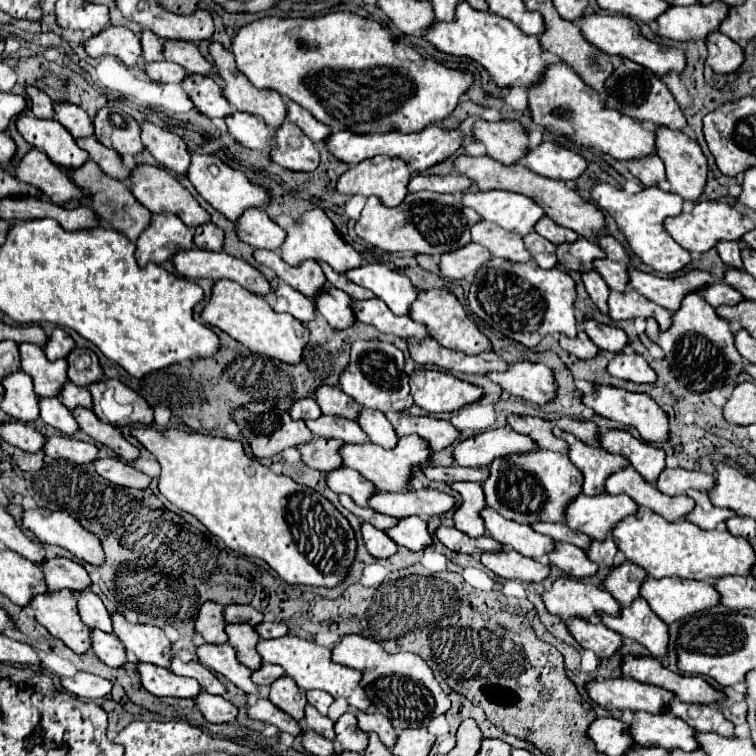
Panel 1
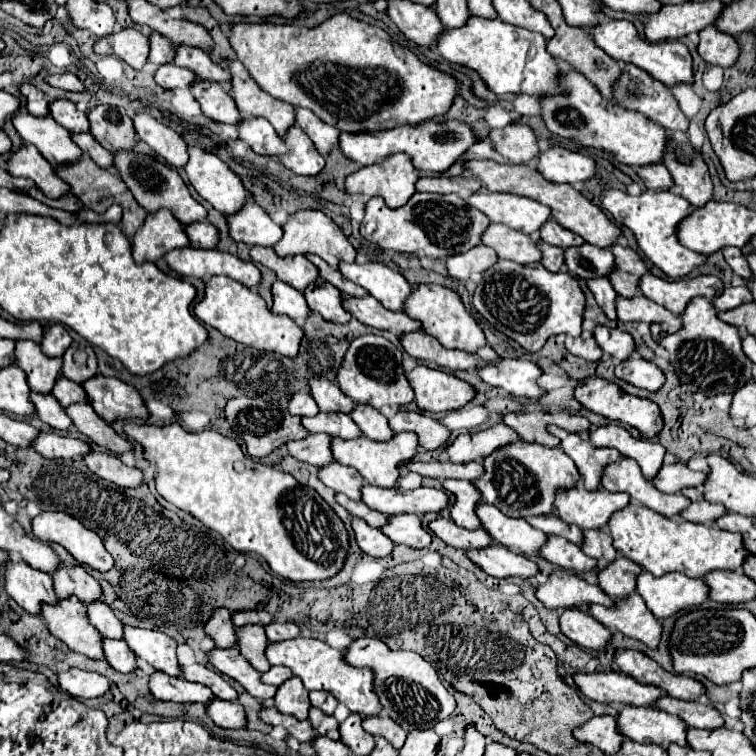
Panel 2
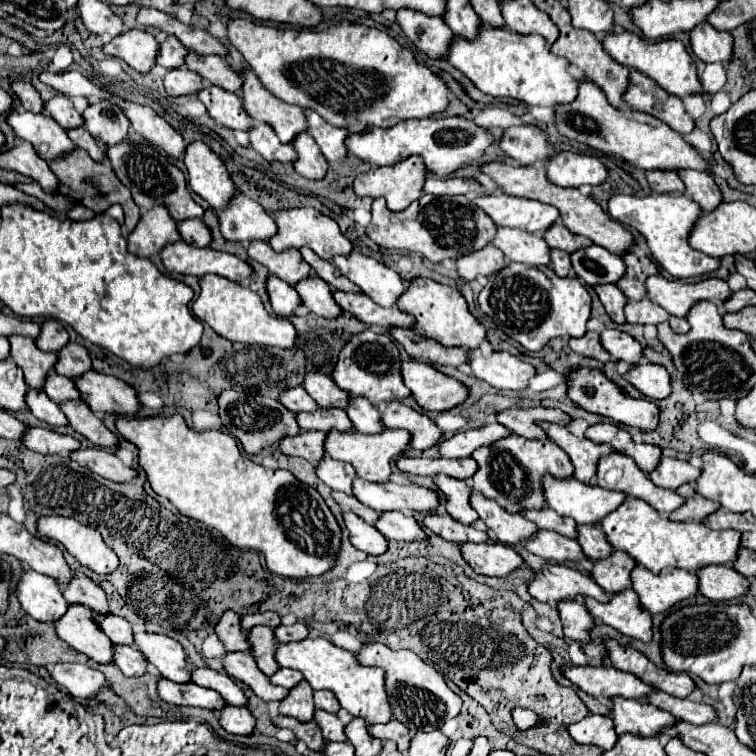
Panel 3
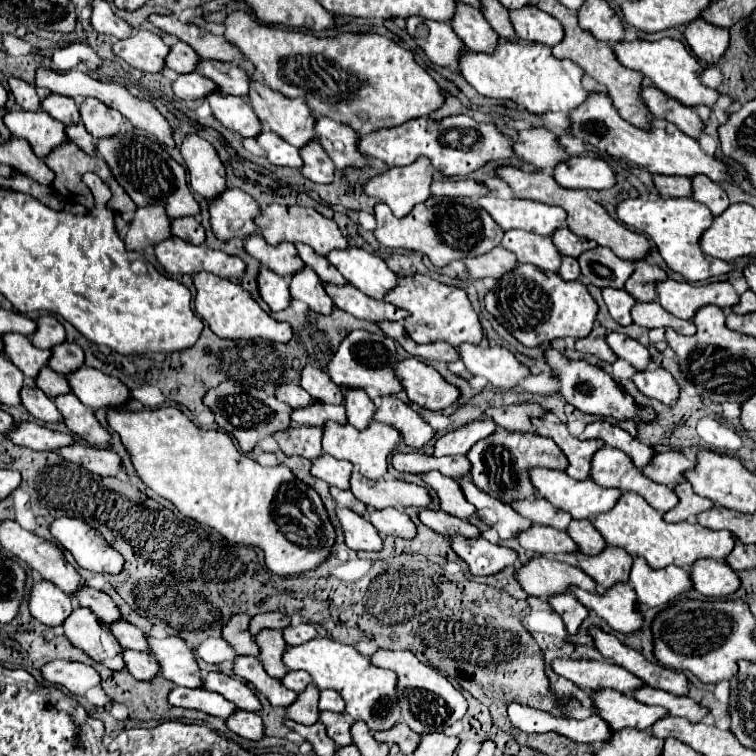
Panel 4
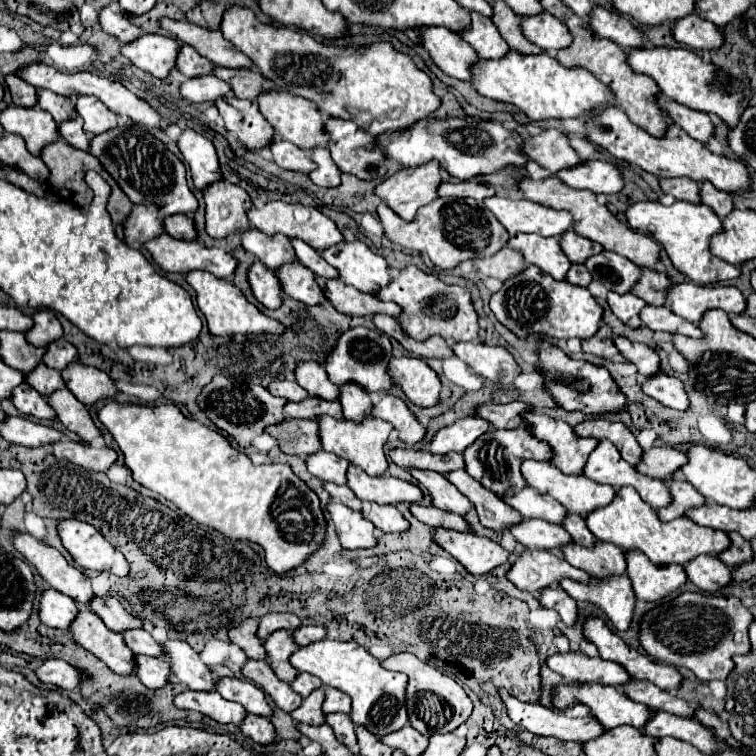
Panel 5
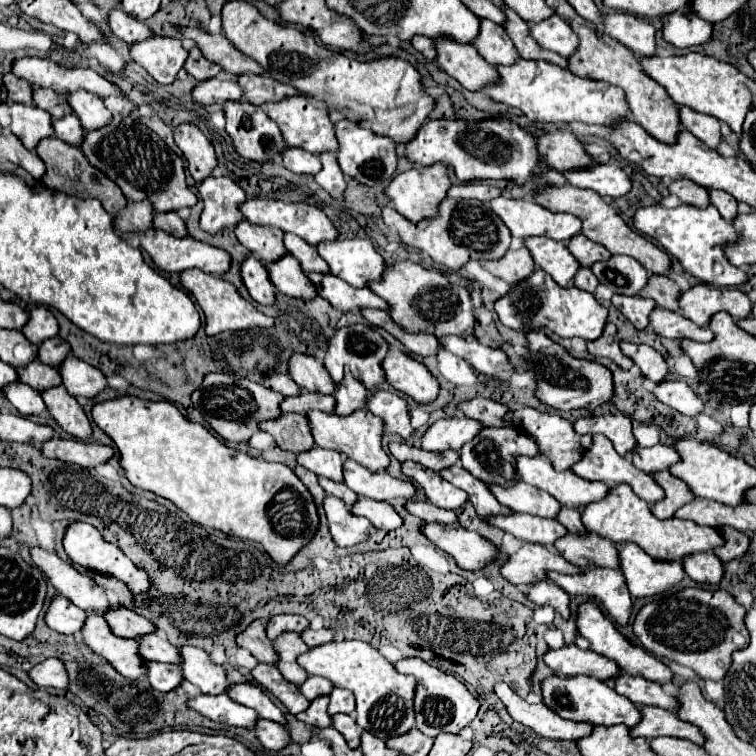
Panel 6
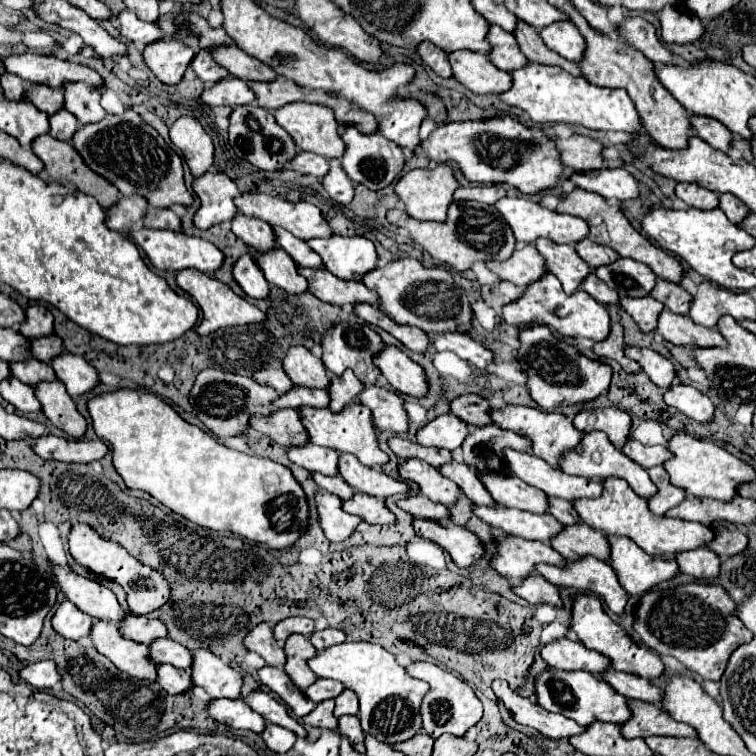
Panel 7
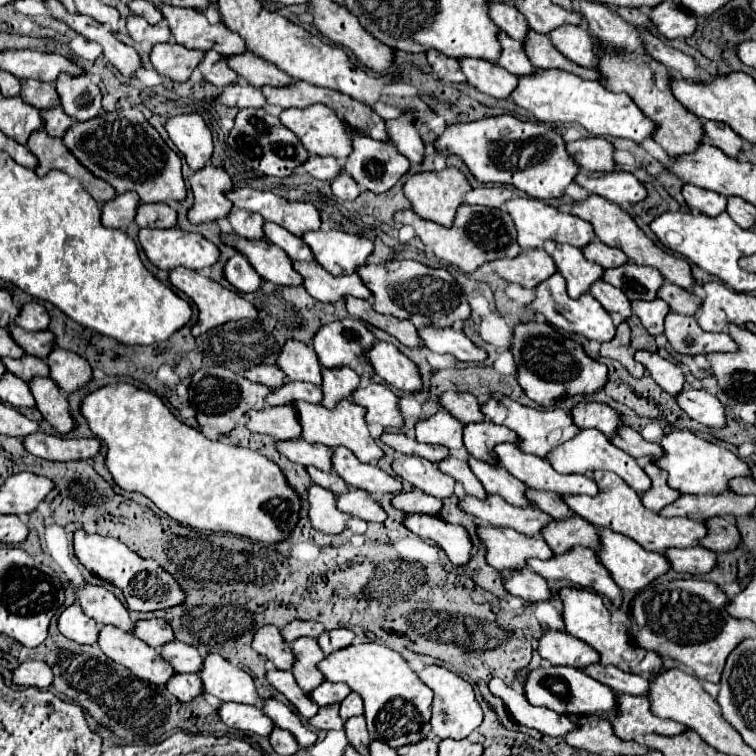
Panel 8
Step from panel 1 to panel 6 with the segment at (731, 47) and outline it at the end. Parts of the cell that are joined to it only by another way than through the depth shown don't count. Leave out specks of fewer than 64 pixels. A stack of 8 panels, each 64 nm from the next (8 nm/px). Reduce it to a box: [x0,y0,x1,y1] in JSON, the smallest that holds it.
[664,8,714,48]

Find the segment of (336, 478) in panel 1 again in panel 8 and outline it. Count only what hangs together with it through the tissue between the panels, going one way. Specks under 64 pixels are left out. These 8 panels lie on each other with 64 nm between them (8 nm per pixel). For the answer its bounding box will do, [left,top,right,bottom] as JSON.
[278,440,332,472]

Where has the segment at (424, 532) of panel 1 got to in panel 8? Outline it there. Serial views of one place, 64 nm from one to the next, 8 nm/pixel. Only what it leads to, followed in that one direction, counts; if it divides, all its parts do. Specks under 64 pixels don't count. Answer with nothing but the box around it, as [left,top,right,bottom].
[336,488,388,522]

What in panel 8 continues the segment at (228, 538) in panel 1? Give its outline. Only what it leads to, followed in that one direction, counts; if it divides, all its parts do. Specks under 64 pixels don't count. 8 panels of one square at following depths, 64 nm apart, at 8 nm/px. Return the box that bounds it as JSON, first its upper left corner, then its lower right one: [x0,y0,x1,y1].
[80,384,300,544]

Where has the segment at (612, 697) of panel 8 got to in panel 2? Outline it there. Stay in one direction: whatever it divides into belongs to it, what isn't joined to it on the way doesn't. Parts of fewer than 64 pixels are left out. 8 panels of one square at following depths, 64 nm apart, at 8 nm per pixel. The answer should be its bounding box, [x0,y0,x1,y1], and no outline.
[618,706,688,748]

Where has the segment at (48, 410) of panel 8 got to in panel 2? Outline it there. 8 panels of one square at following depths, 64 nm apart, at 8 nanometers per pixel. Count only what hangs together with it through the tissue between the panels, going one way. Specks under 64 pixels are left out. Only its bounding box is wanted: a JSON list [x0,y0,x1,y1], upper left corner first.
[66,404,132,456]

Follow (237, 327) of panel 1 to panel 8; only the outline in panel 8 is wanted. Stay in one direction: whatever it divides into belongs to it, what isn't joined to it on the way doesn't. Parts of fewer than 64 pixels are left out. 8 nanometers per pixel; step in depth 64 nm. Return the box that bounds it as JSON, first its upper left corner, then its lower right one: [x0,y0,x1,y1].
[170,268,258,336]

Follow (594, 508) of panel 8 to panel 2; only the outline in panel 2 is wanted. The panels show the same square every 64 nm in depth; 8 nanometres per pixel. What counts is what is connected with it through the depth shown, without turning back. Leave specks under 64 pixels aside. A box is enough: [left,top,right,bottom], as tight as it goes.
[608,502,750,578]

